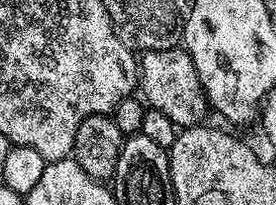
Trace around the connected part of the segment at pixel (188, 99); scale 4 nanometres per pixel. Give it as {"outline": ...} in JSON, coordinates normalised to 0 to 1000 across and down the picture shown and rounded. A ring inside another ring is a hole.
{"outline":[[[663,229],[518,259],[500,293],[500,429],[511,454],[522,444],[525,478],[540,488],[533,502],[601,556],[641,629],[707,624],[757,580],[754,459],[717,380],[717,341],[703,341],[688,263]]]}

